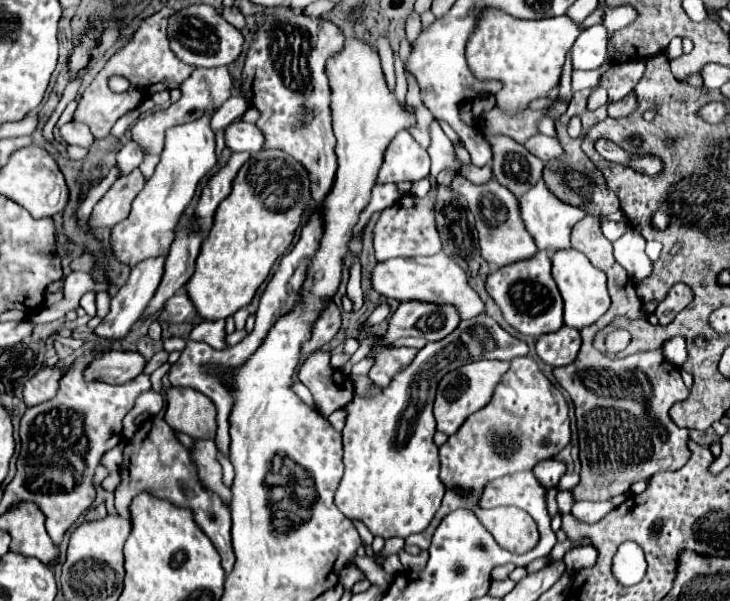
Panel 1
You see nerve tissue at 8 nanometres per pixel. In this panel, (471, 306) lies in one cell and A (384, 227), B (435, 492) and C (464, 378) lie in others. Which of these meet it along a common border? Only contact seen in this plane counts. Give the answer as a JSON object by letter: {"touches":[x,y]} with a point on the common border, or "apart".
{"A":{"touches":[408,257]},"B":{"touches":[472,317]},"C":"apart"}

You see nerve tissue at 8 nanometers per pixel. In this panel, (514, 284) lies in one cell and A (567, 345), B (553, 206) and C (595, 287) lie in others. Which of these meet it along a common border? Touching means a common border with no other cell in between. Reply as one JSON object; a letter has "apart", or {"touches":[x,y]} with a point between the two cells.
{"A":{"touches":[550,331]},"B":{"touches":[545,249]},"C":{"touches":[557,289]}}

